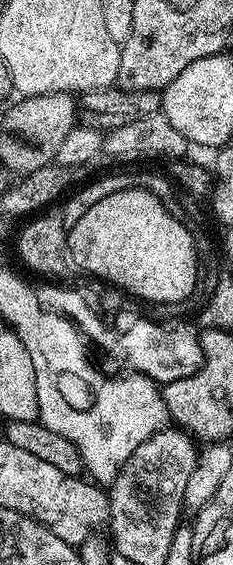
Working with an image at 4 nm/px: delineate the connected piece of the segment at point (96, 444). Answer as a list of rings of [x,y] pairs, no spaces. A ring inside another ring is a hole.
[[[119,374],[115,377],[119,384],[107,383],[107,388],[99,392],[99,404],[95,404],[95,412],[87,412],[87,416],[80,416],[71,408],[47,408],[47,404],[43,404],[38,414],[47,416],[45,426],[49,426],[49,430],[62,434],[64,438],[69,438],[69,442],[73,442],[73,446],[77,446],[86,475],[100,486],[111,485],[125,462],[129,462],[133,450],[162,432],[169,424],[159,384],[143,375]]]

